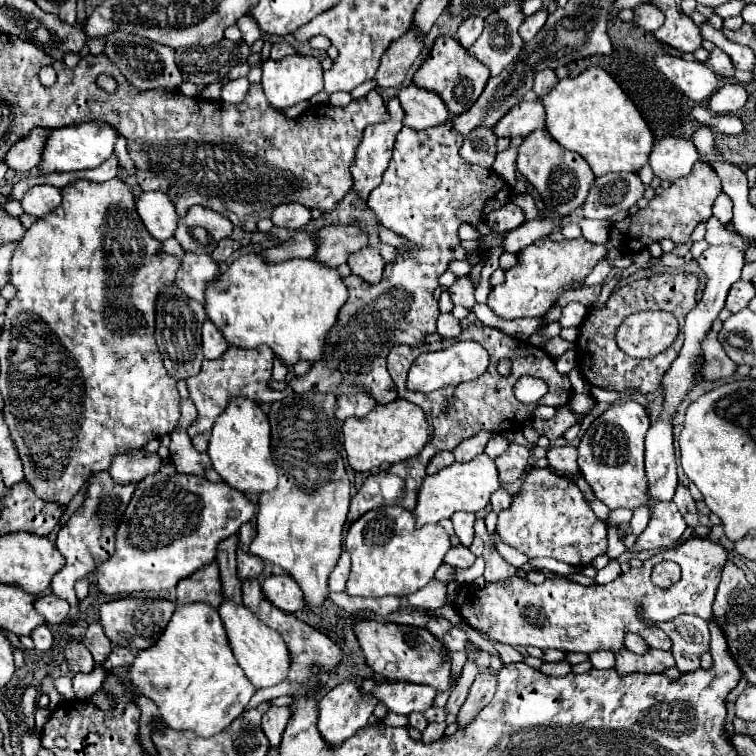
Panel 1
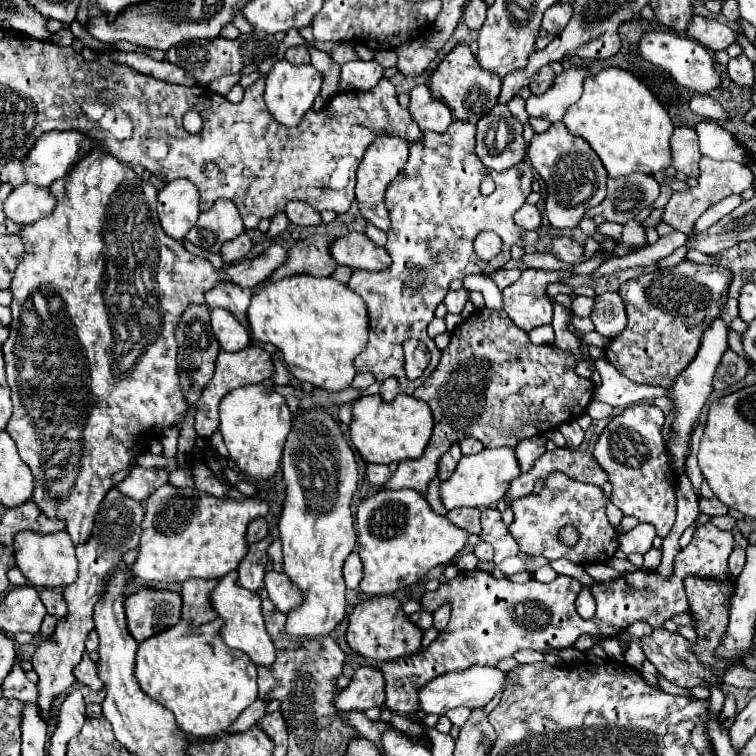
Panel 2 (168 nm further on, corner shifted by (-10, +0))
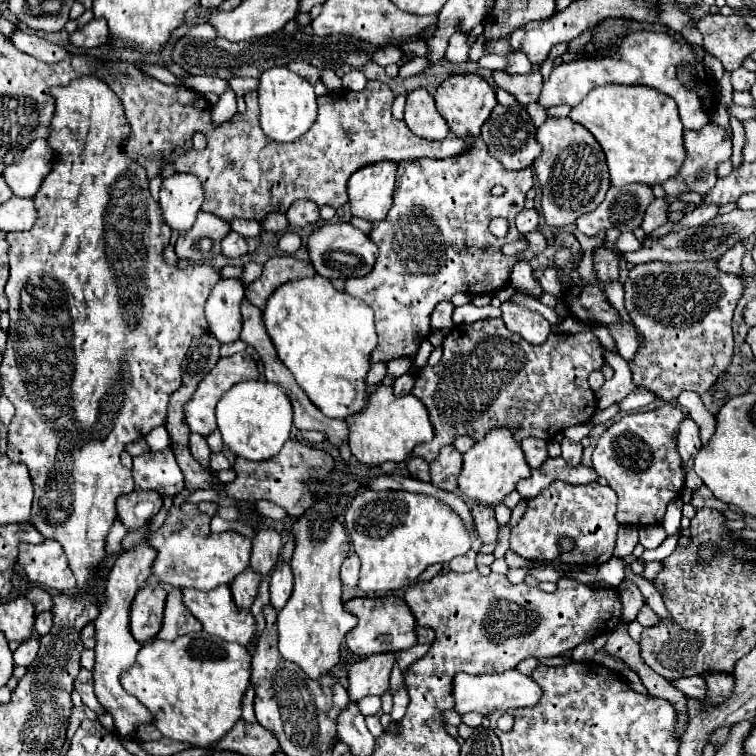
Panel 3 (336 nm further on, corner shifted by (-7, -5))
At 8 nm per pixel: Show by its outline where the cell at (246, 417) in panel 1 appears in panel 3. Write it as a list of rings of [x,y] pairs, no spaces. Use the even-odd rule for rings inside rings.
[[[249,380],[235,384],[217,404],[217,426],[225,446],[239,458],[263,462],[273,458],[289,440],[293,426],[293,410],[289,398],[275,384]]]

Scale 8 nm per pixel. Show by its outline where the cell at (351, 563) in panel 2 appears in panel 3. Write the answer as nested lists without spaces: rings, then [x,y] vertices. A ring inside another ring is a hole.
[[[349,554],[341,566],[341,580],[345,586],[351,586],[355,588],[357,582],[359,582],[359,558],[357,554]]]

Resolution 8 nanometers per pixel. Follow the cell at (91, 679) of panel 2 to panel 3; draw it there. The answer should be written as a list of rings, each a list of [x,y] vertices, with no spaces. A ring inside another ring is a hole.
[[[81,668],[79,676],[77,676],[77,680],[75,680],[75,690],[81,694],[81,700],[83,700],[83,704],[85,704],[87,708],[91,708],[91,710],[93,710],[97,716],[105,712],[105,710],[103,710],[103,706],[99,704],[99,700],[97,700],[97,698],[95,698],[95,694],[93,694],[91,670],[85,670],[85,668]]]

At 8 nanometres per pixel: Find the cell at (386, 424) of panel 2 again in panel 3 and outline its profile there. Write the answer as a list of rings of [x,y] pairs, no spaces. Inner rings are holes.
[[[379,386],[367,400],[367,406],[347,416],[351,454],[365,466],[381,466],[385,462],[403,462],[417,444],[433,440],[433,426],[429,422],[427,408],[413,396],[397,398],[387,386]]]

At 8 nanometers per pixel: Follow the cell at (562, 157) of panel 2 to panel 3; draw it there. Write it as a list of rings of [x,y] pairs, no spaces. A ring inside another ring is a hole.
[[[547,118],[537,130],[537,142],[543,146],[543,152],[533,162],[533,172],[543,190],[543,218],[553,228],[571,226],[579,216],[593,212],[609,190],[609,172],[603,150],[583,126],[569,118]]]

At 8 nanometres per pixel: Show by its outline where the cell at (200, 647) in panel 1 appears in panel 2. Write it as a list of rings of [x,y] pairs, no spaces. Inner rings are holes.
[[[214,619],[210,623],[204,623],[200,627],[192,627],[186,621],[178,621],[172,629],[158,633],[146,641],[140,643],[138,653],[136,653],[136,669],[134,675],[138,679],[140,689],[170,709],[176,717],[176,723],[180,731],[186,735],[198,735],[198,737],[210,737],[226,731],[236,717],[258,699],[258,685],[256,685],[256,665],[246,657],[246,653],[238,649],[230,649],[222,639],[220,639],[220,627],[222,621]]]

